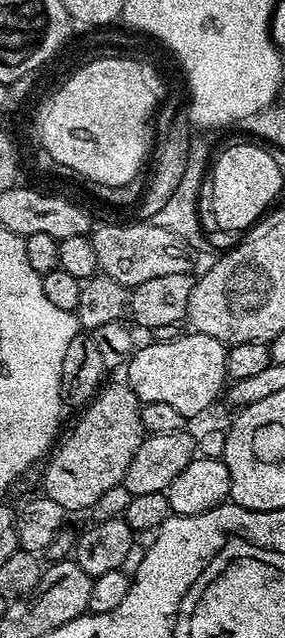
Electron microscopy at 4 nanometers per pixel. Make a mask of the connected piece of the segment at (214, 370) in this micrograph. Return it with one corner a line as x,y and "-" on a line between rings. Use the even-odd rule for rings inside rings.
192,330
183,334
172,342
148,342
145,348
137,347
133,351
132,359
126,365
126,382
134,390
136,397
141,402
166,402
174,406
178,414
192,418
199,412
204,412
216,400
216,395
223,393
226,388
226,345
218,338
210,338
206,334

